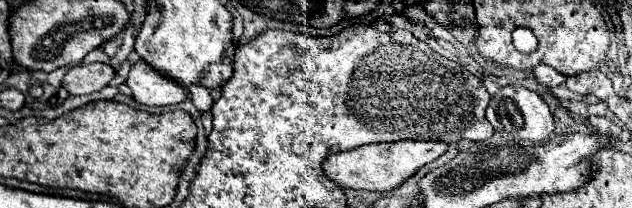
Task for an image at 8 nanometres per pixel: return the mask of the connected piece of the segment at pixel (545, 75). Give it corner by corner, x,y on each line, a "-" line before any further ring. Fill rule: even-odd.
544,64
536,66
534,76
536,76
538,82
540,82
542,86
546,86
546,88
556,88
558,84
564,84
564,80
566,80
564,74
560,74
558,70
552,70
552,66
544,66

